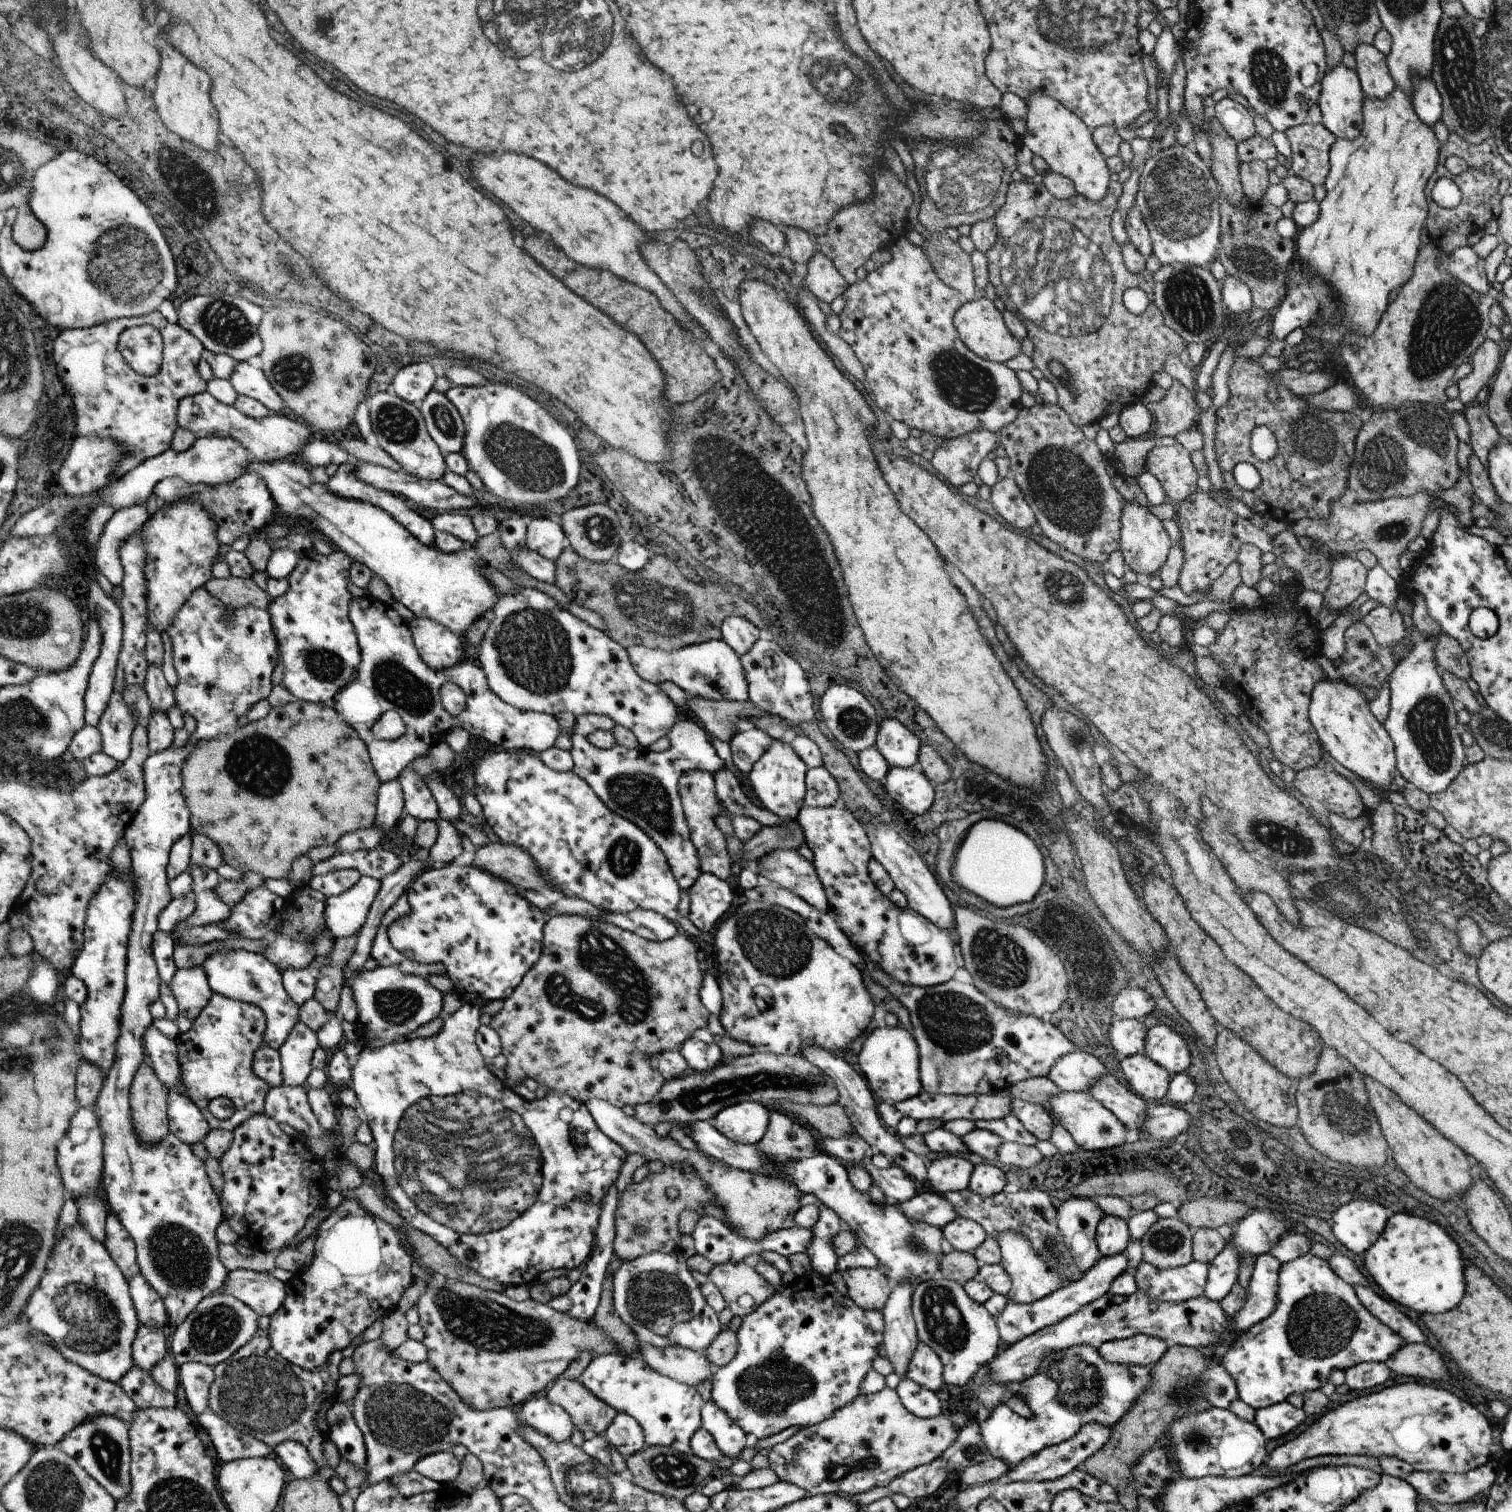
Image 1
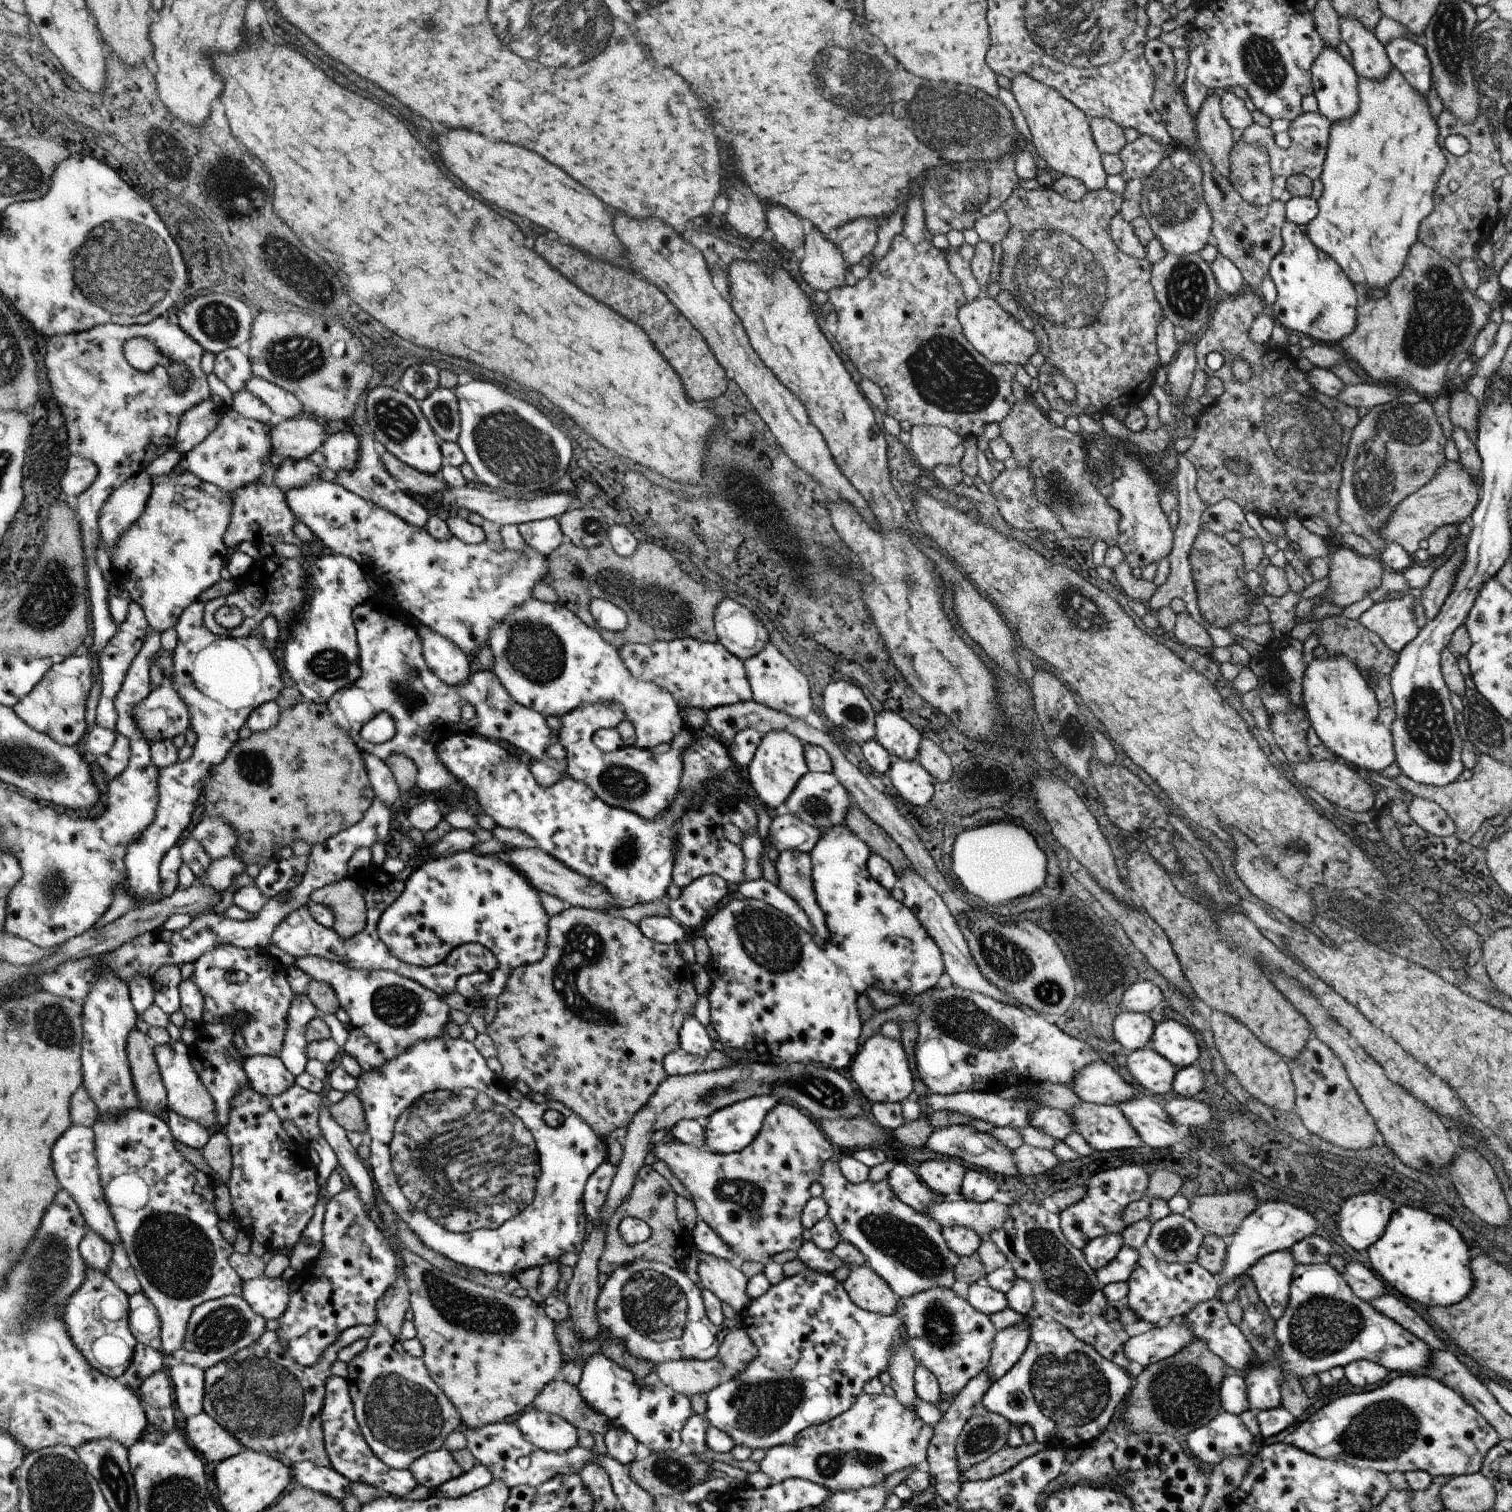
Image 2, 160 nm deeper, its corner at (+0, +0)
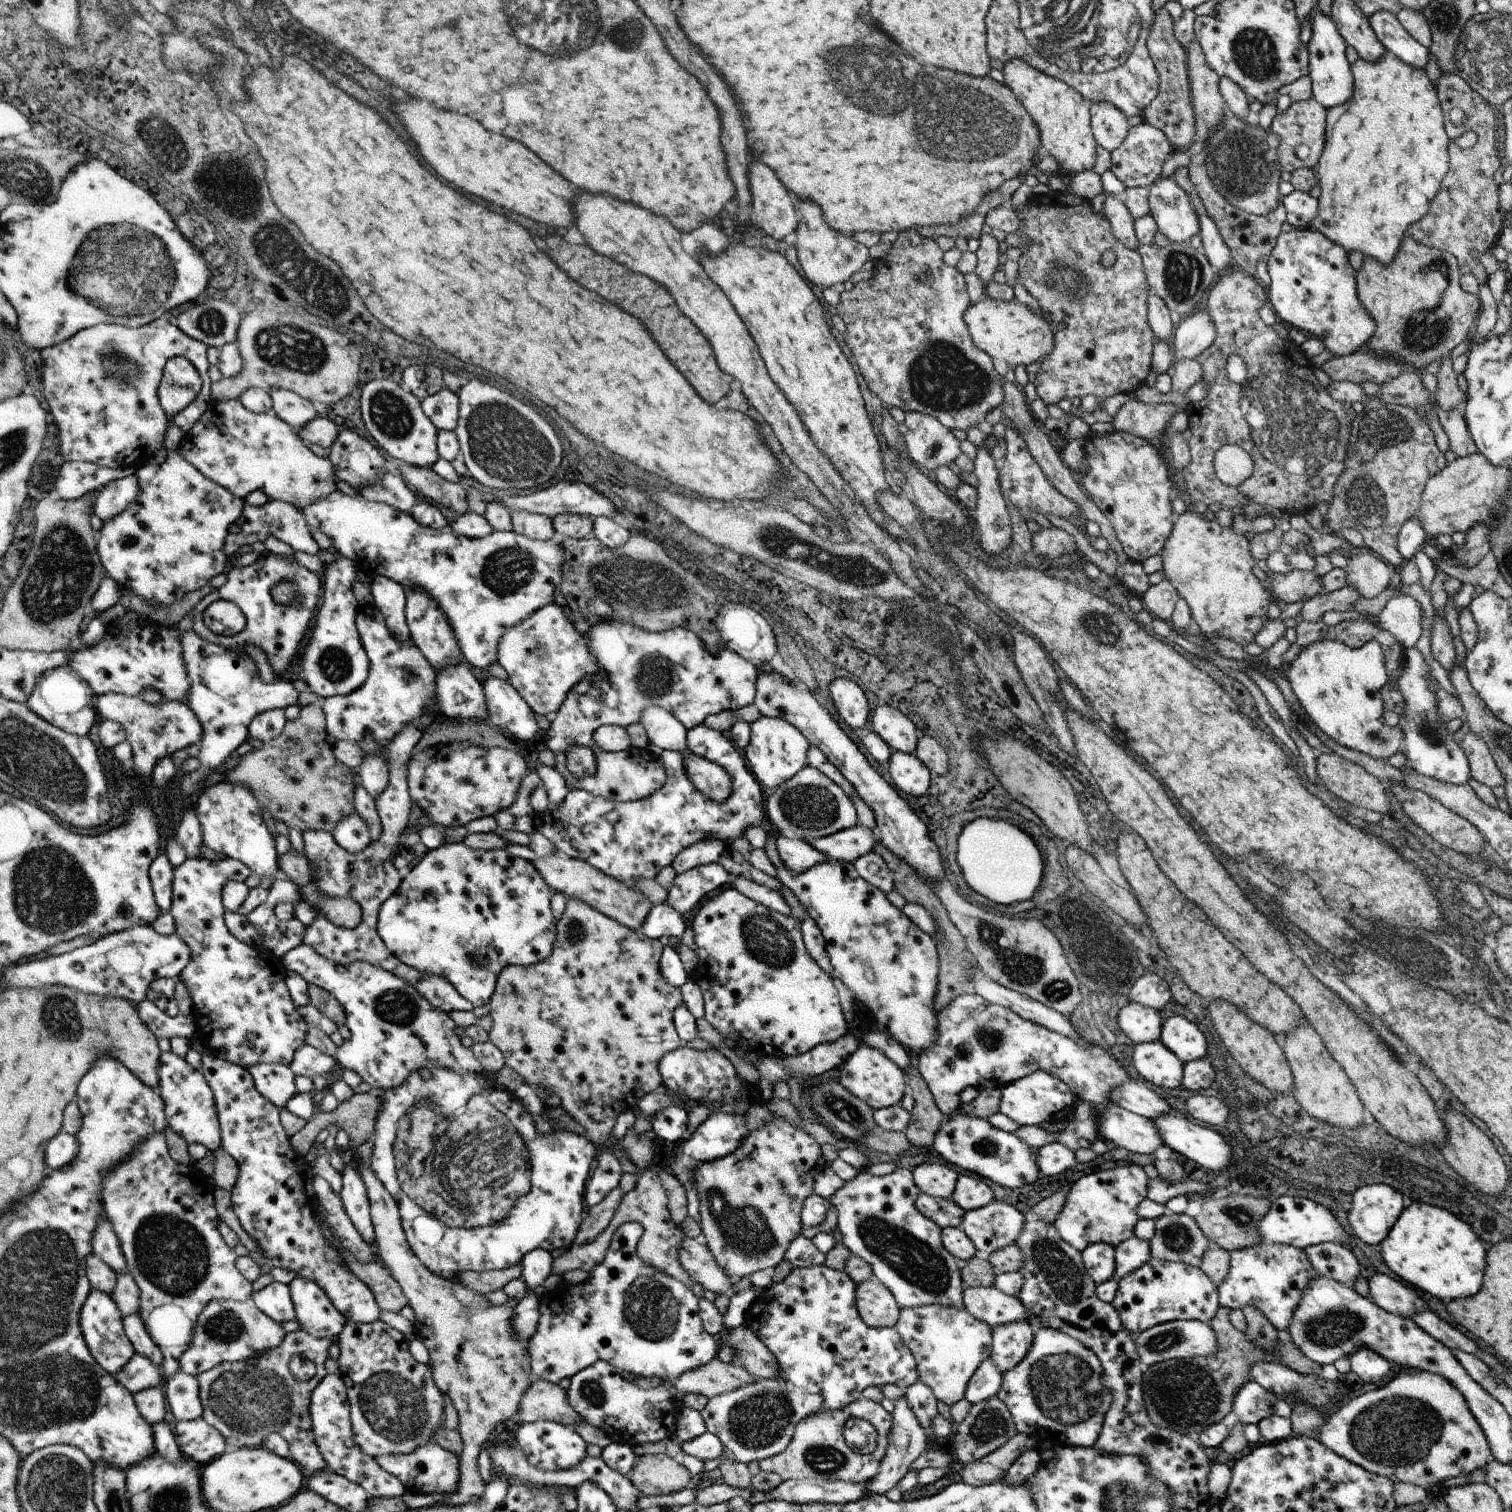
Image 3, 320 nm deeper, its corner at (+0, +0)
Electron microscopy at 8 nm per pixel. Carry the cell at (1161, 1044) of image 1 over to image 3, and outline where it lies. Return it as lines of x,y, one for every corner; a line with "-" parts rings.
1165,1016
1159,1038
1186,1064
1206,1054
1206,1038
1198,1026
1184,1016

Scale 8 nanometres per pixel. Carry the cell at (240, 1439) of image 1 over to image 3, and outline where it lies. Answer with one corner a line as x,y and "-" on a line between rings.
203,1417
178,1421
174,1435
181,1453
202,1467
229,1451
224,1436

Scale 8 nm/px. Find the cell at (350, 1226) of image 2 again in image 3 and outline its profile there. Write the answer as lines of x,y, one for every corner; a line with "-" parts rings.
297,1276
290,1282
289,1287
291,1288
291,1299
294,1300
295,1320
300,1324
300,1329
315,1338
328,1338
328,1340
335,1342
339,1335
343,1333
346,1319
332,1303
328,1294
318,1286
318,1282
312,1282
308,1278

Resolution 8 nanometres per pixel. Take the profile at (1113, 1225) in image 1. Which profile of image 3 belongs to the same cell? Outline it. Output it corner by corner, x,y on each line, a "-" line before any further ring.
1092,1243
1081,1255
1085,1269
1097,1285
1115,1278
1115,1247
1106,1243

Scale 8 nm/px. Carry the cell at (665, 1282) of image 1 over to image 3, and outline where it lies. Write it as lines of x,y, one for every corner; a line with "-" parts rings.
626,1222
622,1224
612,1237
604,1260
600,1264
596,1264
596,1268
590,1272
590,1278
581,1284
564,1283
560,1285
557,1290
545,1292
545,1294
540,1297
540,1304
538,1304
538,1310
540,1310
538,1328
536,1328
536,1332
534,1332
534,1335
529,1339
530,1342
528,1342
528,1350
530,1350
530,1354
532,1354
532,1373
536,1379
539,1378
544,1381
552,1382
553,1384
559,1384
560,1380
574,1377
582,1370
588,1369
591,1365
595,1365
596,1362
605,1361
611,1363
612,1366
623,1373
627,1378
635,1376
656,1376
656,1378
660,1378
660,1380
666,1382
676,1380
680,1374
696,1369
698,1366
705,1366
708,1362
718,1357
720,1346
716,1344
714,1336
710,1334
710,1332
706,1332
704,1326
702,1326
700,1302
698,1302
698,1296
692,1294
692,1288
684,1286
680,1280
672,1278
670,1274
656,1270
655,1267
648,1266
646,1262
642,1262
642,1259
636,1255
636,1248
642,1234
644,1234
644,1227
639,1222

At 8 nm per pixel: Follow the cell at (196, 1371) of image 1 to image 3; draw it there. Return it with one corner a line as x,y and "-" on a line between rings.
179,1369
170,1378
165,1378
164,1385
170,1410
177,1421
192,1421
202,1417
203,1407
196,1376

